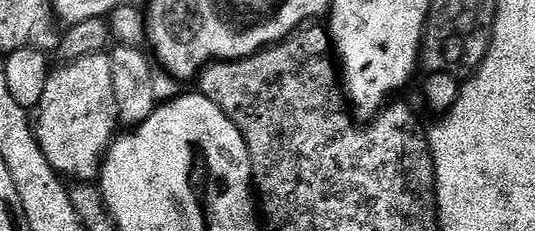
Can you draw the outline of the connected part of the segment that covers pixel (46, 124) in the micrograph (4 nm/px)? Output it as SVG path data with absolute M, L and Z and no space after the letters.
M100 52L60 65L59 70L54 69L48 75L42 99L37 107L39 116L35 118L35 131L43 155L57 174L68 179L75 178L77 182L91 182L99 176L102 161L116 133L115 126L118 127L119 124L110 60L110 55Z

